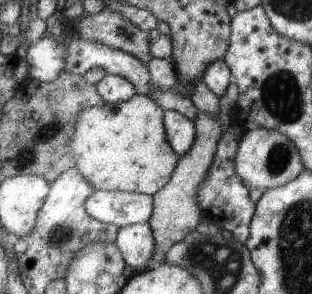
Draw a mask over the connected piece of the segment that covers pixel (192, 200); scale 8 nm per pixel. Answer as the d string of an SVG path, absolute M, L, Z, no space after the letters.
M197 113L195 116L195 138L192 147L184 155L179 156L168 181L152 195L153 210L147 222L154 234L154 251L152 251L152 257L148 259L148 263L144 265L144 270L160 267L160 263L164 262L166 251L174 243L178 243L184 235L191 234L203 220L203 215L196 203L196 191L198 191L200 183L204 181L206 171L210 169L210 163L212 163L221 136L220 123L218 123L216 115Z

